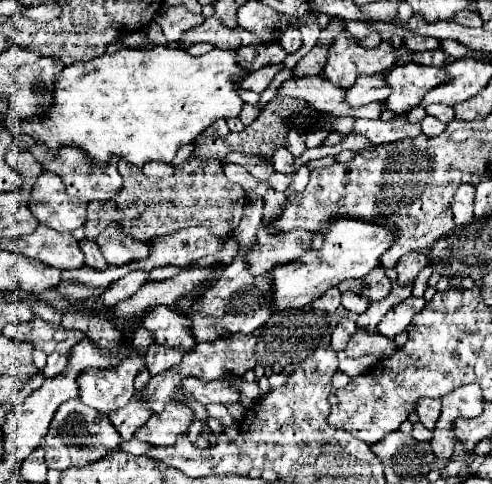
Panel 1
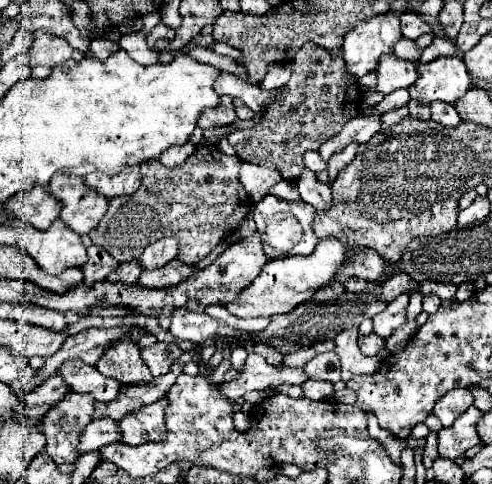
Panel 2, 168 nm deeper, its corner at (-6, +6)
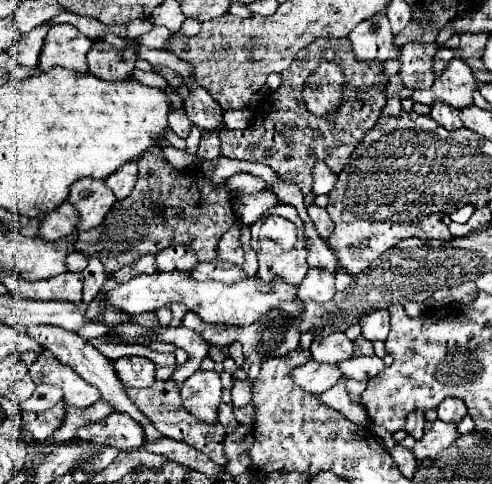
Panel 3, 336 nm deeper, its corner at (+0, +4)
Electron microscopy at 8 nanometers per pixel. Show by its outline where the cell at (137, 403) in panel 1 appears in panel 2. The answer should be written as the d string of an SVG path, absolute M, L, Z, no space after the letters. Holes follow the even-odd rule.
M113 419L91 421L89 429L85 429L83 435L79 437L79 455L95 451L107 443L117 441L117 439L119 439L119 429L115 429Z

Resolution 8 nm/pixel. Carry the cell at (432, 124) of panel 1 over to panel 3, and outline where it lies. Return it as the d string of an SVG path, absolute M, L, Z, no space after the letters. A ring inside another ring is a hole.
M433 103L431 105L431 117L439 125L443 125L445 129L449 129L449 131L463 127L463 123L459 119L459 111L455 107L449 107L447 103Z

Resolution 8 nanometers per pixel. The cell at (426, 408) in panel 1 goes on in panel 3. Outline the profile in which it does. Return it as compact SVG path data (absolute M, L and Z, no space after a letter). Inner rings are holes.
M443 399L437 407L437 413L439 413L439 419L441 421L451 421L451 423L457 423L461 421L465 415L467 415L467 407L461 399Z

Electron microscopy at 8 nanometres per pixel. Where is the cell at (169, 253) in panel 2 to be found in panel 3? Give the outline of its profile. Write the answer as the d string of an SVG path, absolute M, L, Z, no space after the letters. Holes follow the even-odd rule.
M171 245L155 255L157 271L191 271L199 261L187 245Z

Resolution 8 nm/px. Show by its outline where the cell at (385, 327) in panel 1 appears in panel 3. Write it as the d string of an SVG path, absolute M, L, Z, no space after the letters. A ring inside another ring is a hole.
M387 309L373 311L373 313L365 315L359 323L361 323L365 339L369 339L369 341L375 341L375 339L385 341L387 333L389 333L389 327L391 327L389 325L389 311Z

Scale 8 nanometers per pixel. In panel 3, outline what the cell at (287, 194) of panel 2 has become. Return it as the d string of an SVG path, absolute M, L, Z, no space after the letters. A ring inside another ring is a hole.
M265 187L259 193L251 193L251 195L239 195L233 201L235 213L243 223L255 223L257 219L261 219L265 215L267 209L271 209L275 203L279 203L277 195Z

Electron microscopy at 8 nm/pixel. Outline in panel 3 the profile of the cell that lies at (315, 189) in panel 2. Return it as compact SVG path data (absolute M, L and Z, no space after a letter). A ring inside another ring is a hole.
M315 203L309 205L307 211L309 211L309 217L311 217L311 221L313 221L317 233L319 233L323 239L327 239L327 237L333 233L333 221L329 219L327 211L325 211L323 207L315 205Z

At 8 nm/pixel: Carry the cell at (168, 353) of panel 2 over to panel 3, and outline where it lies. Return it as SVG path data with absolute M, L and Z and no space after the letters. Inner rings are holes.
M121 357L115 361L115 371L121 383L139 389L155 383L155 369L155 363L147 357Z

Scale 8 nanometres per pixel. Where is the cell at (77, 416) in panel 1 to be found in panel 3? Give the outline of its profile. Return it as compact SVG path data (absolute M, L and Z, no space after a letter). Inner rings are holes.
M59 401L55 407L43 411L43 413L31 413L31 411L21 411L19 419L21 419L21 427L27 429L43 447L51 447L53 443L49 443L49 435L53 435L53 431L57 431L57 427L61 427L61 419L65 419L65 401Z

